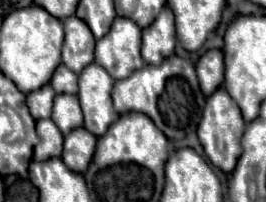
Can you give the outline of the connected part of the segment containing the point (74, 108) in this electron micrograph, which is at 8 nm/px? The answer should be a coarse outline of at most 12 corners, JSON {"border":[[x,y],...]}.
{"border":[[55,95],[51,119],[61,133],[81,127],[77,95]]}

